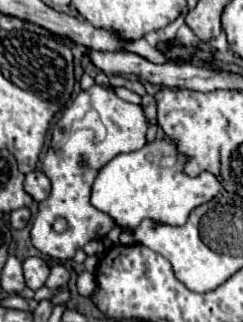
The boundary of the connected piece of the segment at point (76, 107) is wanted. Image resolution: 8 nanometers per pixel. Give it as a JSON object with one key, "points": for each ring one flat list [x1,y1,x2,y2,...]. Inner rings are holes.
{"points":[[92,85,90,89,80,91,80,95,64,111,64,115,52,129,52,145,50,145,48,155,44,155,44,159,42,159,42,171,52,181,52,191,46,201,38,203,38,213,36,213,36,219,32,225,32,237,34,237,32,243,38,251,42,251,44,255,48,255,52,259,66,261,66,259,72,259,74,253,78,249,82,249,88,241,104,239,108,235,108,231,114,227,114,221,106,213,102,213,90,205,92,183,94,183,98,171,108,161,112,161,116,155,142,149,146,143,146,139,144,139,146,129,148,129,148,123,144,119,142,107,122,101,114,93,114,89],[90,109,98,111,100,121,104,123,104,127,108,131,102,141,96,141,94,133,88,129,72,131,72,123,76,119,82,119,82,115],[80,159,86,159,86,165,76,167,76,161,80,161],[56,217,66,217,68,231,64,231,64,233,52,231,52,221]]}

